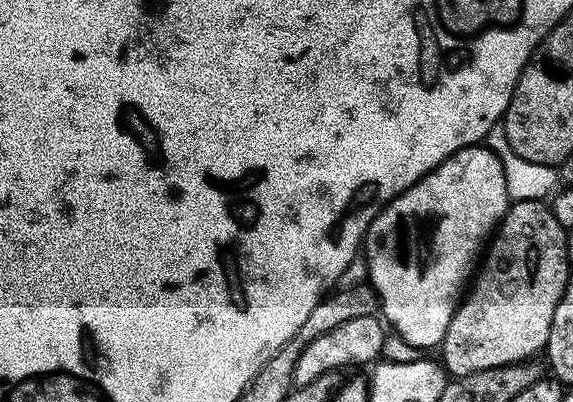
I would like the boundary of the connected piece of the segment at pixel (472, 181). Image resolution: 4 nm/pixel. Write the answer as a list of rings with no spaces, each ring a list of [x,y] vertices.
[[[476,146],[462,148],[441,162],[400,196],[393,197],[375,215],[365,237],[367,280],[379,296],[382,319],[393,332],[395,327],[396,334],[409,347],[438,349],[442,345],[445,330],[449,330],[449,322],[476,271],[477,261],[508,207],[509,197],[501,158],[497,158],[492,148]]]

